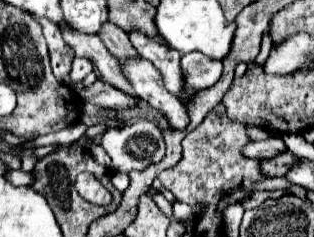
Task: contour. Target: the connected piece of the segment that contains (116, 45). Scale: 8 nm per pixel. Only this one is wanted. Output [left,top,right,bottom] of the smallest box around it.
[99,23,137,59]

